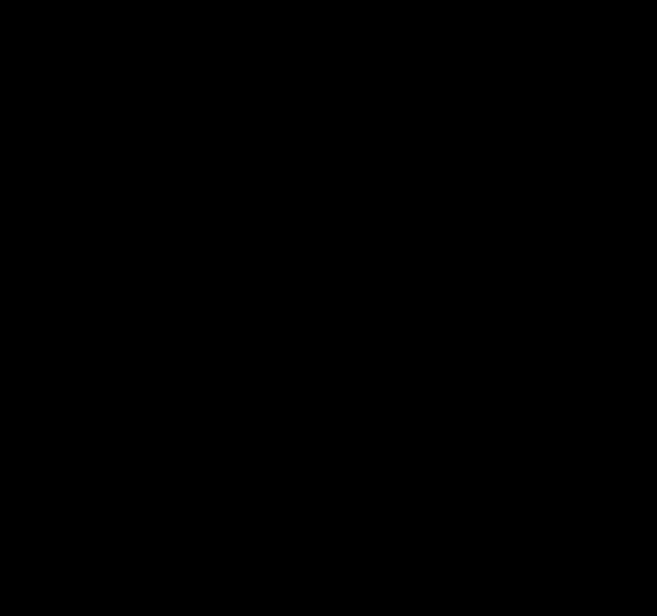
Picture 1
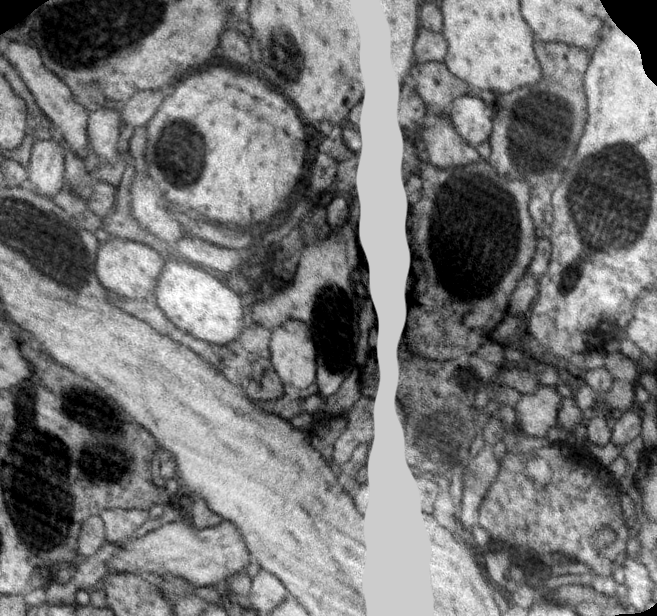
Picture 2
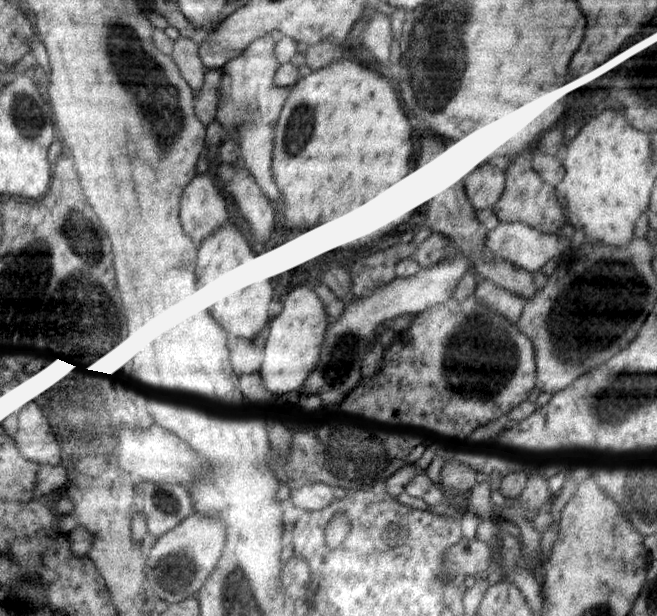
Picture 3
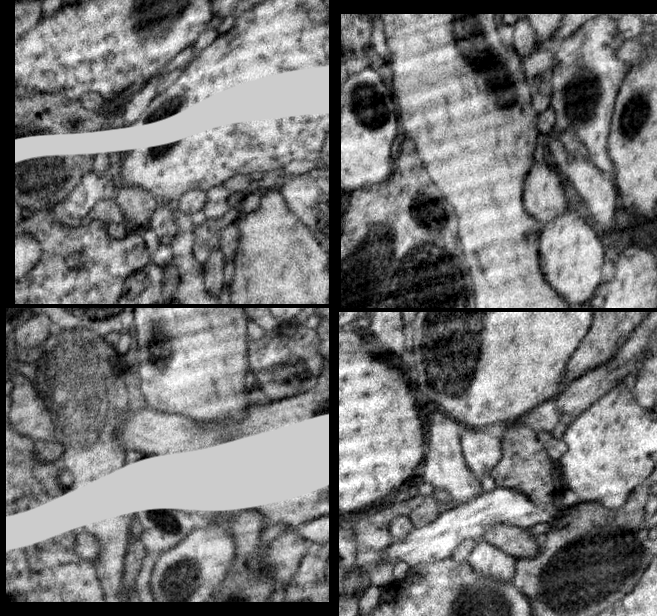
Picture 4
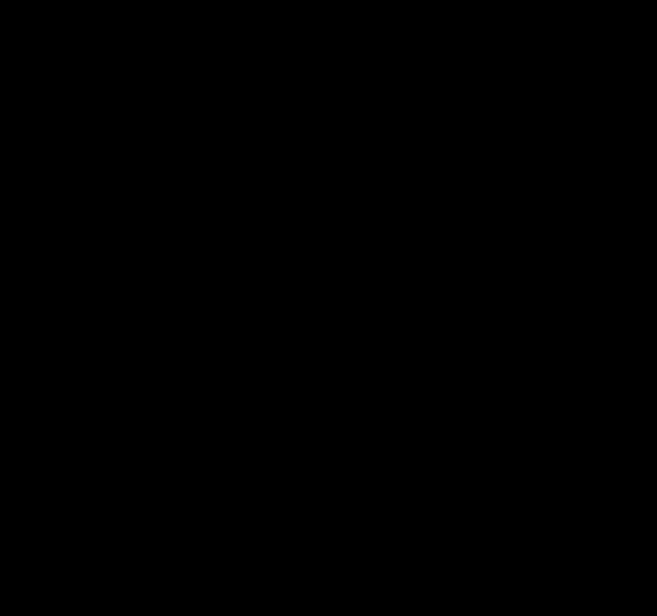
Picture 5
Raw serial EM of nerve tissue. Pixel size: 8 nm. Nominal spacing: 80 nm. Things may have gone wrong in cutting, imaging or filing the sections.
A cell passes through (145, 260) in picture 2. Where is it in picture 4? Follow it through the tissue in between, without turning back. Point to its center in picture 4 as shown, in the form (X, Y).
(545, 200)

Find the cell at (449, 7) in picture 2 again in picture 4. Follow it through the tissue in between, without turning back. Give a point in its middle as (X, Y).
(613, 447)

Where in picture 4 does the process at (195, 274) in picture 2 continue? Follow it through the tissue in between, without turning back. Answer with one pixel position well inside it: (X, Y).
(571, 258)

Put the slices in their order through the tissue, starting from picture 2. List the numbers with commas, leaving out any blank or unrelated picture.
2, 3, 4

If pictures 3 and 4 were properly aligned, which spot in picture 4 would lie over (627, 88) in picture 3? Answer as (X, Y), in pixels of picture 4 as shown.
(632, 366)

